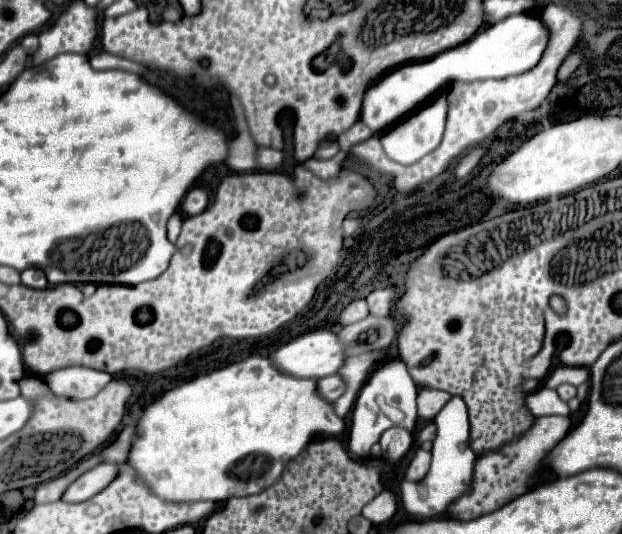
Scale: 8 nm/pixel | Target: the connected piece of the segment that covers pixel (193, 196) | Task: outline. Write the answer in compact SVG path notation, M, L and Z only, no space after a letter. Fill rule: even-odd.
M196 187L196 189L190 189L190 191L188 191L188 195L184 197L184 203L182 203L180 209L182 209L182 213L184 213L186 217L192 217L192 215L202 213L202 211L206 209L206 205L208 205L206 191L200 189L200 187Z

